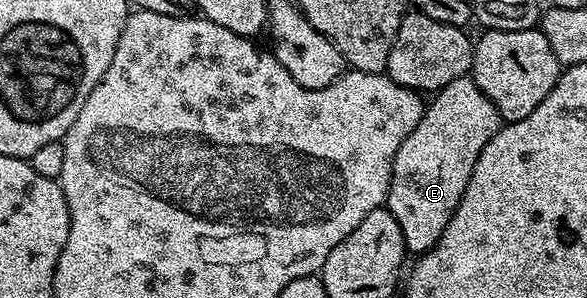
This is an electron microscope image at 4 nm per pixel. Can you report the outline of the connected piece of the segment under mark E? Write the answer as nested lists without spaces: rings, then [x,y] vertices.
[[[471,76],[458,80],[450,80],[443,88],[435,91],[433,102],[429,101],[424,108],[422,120],[418,120],[418,128],[402,140],[402,148],[394,156],[392,175],[388,185],[386,209],[398,220],[398,228],[402,228],[404,248],[409,255],[425,254],[442,236],[446,224],[450,224],[450,216],[458,208],[462,196],[466,192],[466,184],[470,180],[470,172],[474,172],[474,164],[478,164],[478,156],[482,156],[482,148],[490,144],[490,140],[502,125],[498,108],[490,104],[486,92],[478,88]]]

